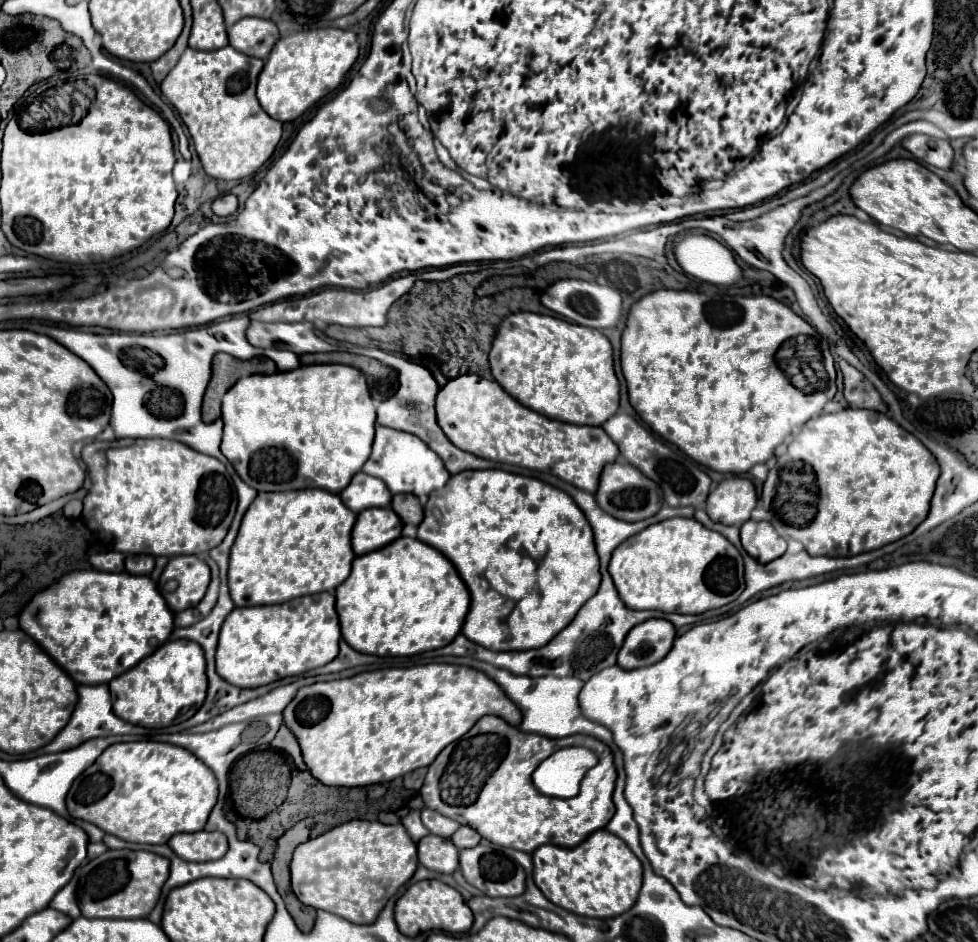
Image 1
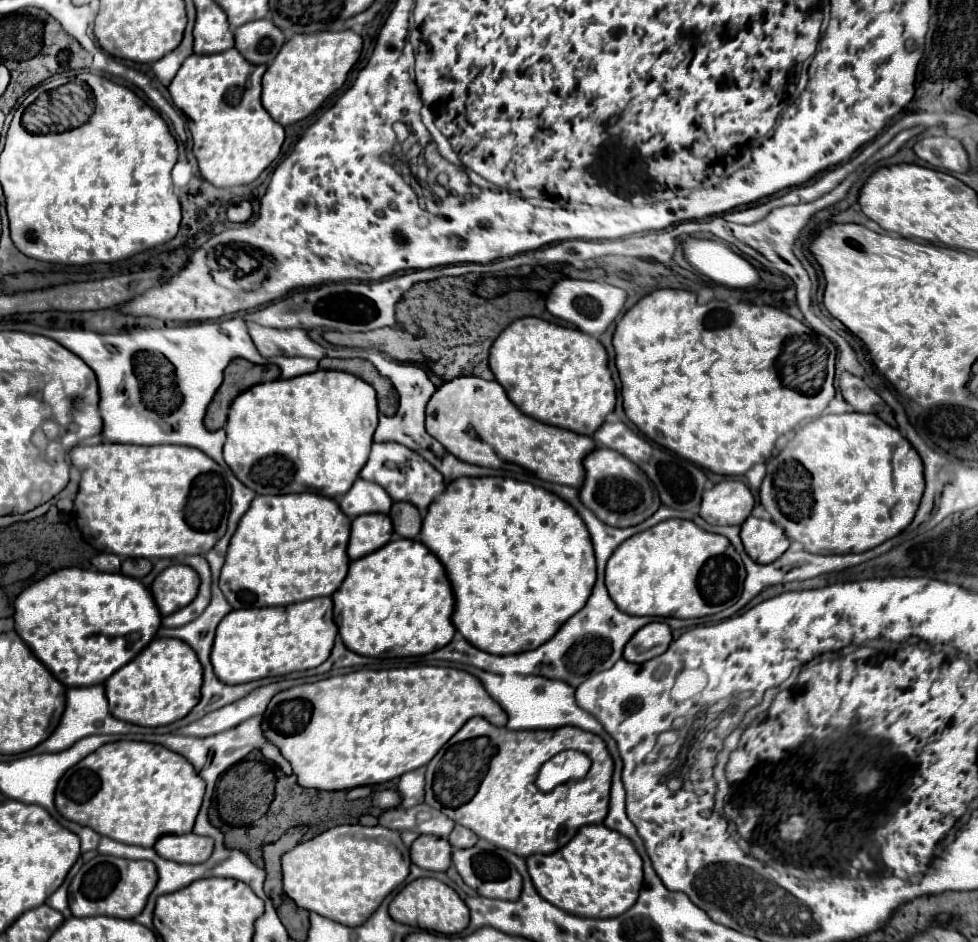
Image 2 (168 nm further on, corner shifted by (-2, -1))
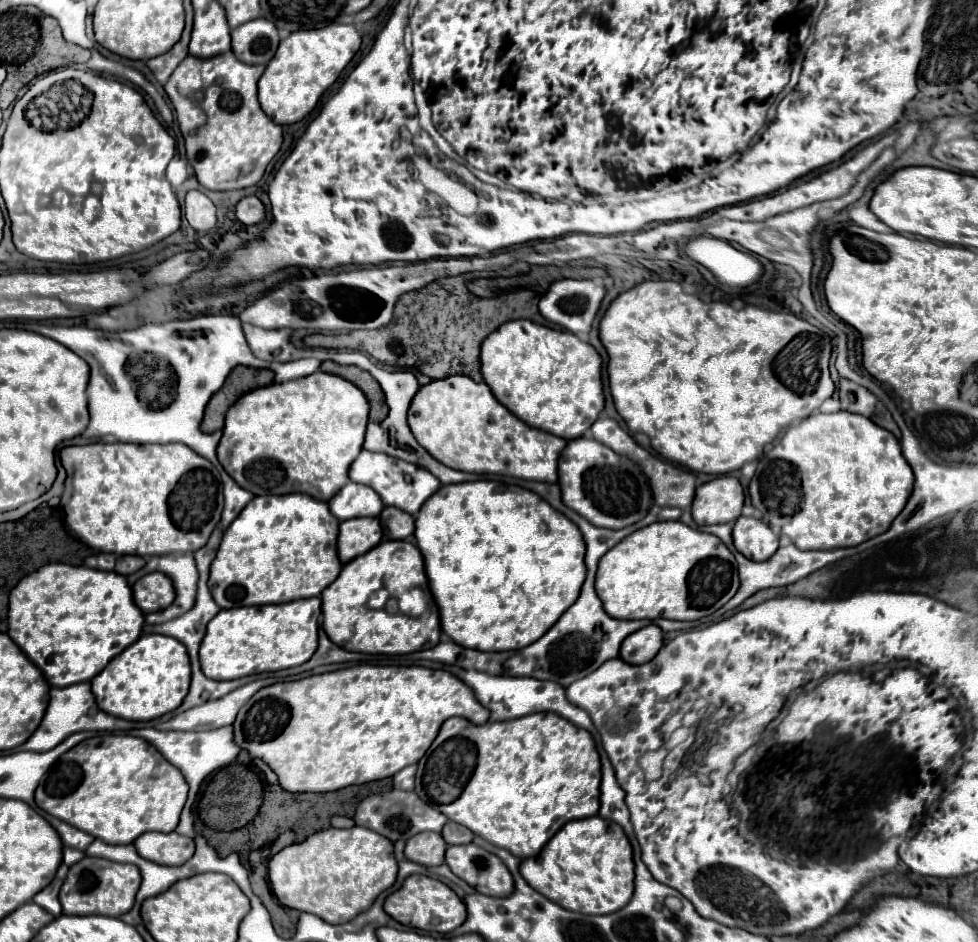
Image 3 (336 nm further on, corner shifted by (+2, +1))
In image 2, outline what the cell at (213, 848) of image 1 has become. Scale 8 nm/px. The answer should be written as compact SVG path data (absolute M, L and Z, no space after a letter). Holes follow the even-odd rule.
M196 833L188 835L164 835L154 845L160 857L176 863L204 863L210 859L214 849L214 839Z

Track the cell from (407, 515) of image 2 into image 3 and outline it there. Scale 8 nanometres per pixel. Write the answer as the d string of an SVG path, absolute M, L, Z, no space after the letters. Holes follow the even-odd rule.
M386 507L378 519L390 539L408 539L414 533L414 517L402 509Z

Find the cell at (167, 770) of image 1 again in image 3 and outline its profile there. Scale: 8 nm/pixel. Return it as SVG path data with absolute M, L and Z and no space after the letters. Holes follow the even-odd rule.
M96 735L74 749L66 751L50 769L42 787L36 789L36 805L88 835L102 839L106 843L132 843L138 835L146 831L170 833L178 825L180 811L188 797L188 785L182 773L174 769L148 741L132 735Z

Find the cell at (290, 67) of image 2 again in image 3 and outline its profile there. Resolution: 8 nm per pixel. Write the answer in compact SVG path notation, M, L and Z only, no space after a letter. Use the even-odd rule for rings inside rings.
M332 23L314 31L298 31L280 41L272 61L266 65L258 81L258 99L262 111L278 125L292 125L302 121L318 103L322 93L338 79L340 71L350 63L360 49L360 33L354 25Z

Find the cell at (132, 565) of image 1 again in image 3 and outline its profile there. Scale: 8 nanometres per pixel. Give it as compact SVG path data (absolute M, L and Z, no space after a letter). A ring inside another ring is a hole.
M124 555L124 557L118 557L116 561L116 573L120 575L130 575L130 573L136 573L138 569L144 567L144 559L142 557L134 557L134 555Z

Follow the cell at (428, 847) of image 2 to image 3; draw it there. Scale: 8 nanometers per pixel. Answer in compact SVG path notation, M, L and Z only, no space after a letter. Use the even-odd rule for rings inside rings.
M418 833L406 841L404 855L406 859L418 863L418 865L442 865L444 863L444 853L446 853L446 841L442 839L440 833Z

